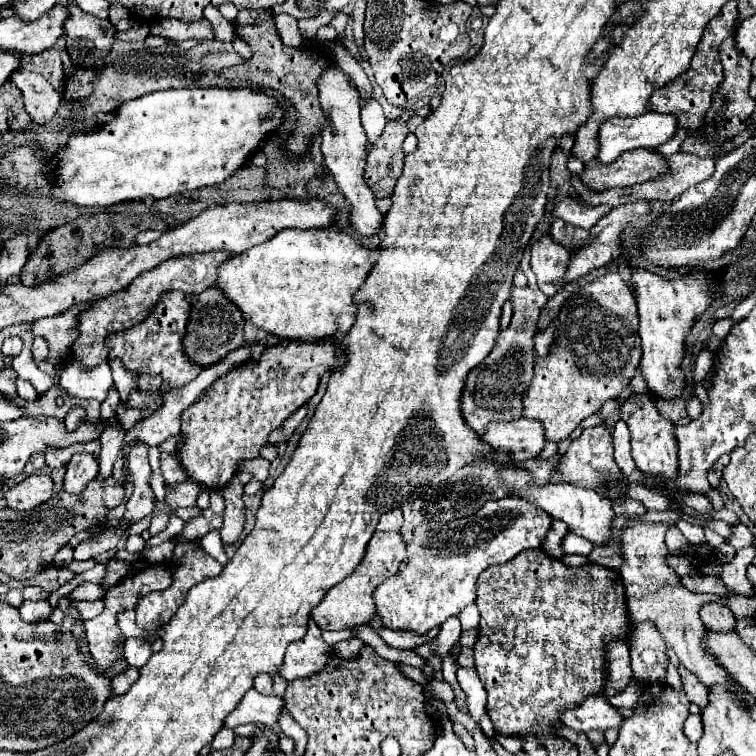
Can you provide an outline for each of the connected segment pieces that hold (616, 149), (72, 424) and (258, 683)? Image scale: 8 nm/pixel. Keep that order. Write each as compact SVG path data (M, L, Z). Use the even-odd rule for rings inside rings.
M646 112L646 114L634 116L634 118L608 118L600 126L600 136L598 136L600 152L598 152L598 160L604 162L604 164L610 164L626 150L634 150L634 148L650 148L650 150L654 150L660 144L668 142L670 136L674 136L676 126L678 126L678 122L676 122L674 114Z
M72 408L68 412L66 420L64 420L64 426L66 426L68 432L72 432L72 430L76 430L76 426L82 424L82 420L84 420L84 410L82 408Z
M258 674L256 680L254 680L254 688L260 692L260 694L270 694L272 692L272 676L270 674Z

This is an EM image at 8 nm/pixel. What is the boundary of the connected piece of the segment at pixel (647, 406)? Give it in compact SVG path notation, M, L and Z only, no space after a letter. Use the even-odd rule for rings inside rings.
M640 394L640 396L630 396L624 400L620 406L620 418L628 424L630 436L632 436L632 458L636 466L644 474L656 474L664 478L676 476L678 468L678 440L674 436L674 424L666 420L654 404L654 398L650 394Z

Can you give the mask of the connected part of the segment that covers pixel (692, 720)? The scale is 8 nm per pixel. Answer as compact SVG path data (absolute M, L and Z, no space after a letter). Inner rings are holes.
M690 714L688 720L686 720L686 724L684 724L684 734L688 736L688 740L698 742L702 732L704 732L704 726L700 722L700 714Z

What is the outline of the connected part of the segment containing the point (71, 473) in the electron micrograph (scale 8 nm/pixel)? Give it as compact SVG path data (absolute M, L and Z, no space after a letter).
M74 454L68 462L64 476L64 490L70 494L82 494L84 486L98 474L98 460L92 454Z

